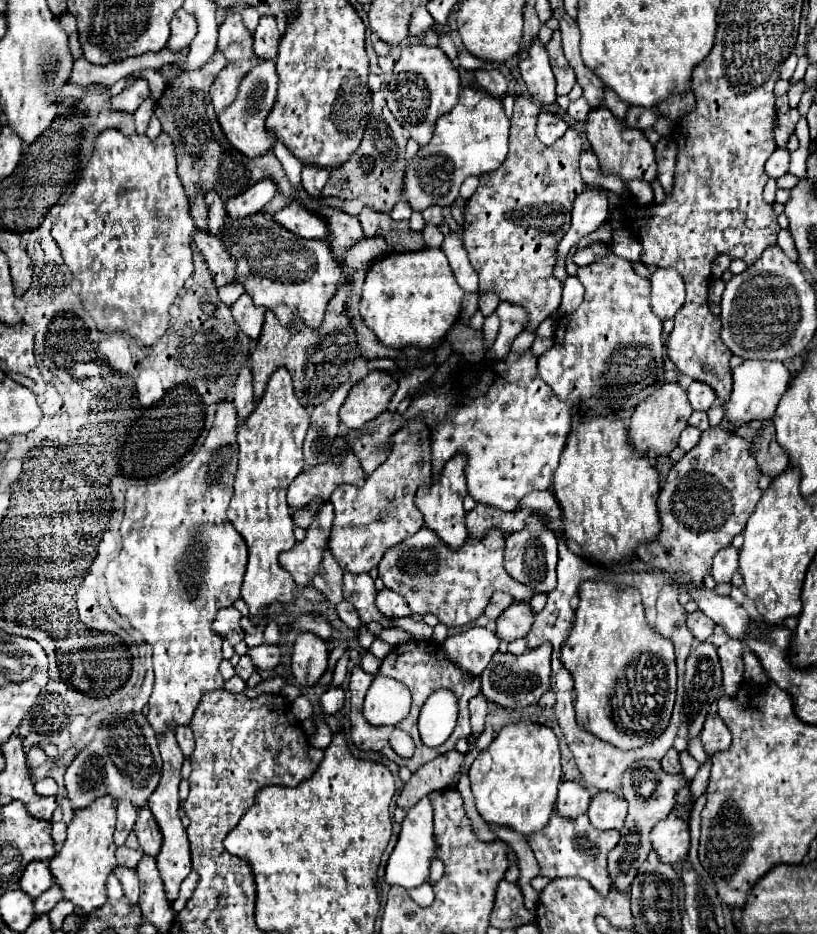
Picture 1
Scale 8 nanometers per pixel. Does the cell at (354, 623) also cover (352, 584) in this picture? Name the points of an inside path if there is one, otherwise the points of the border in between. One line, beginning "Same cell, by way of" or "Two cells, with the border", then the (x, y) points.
Two cells, with the border (344, 599), (349, 601), (349, 603), (351, 603), (351, 605), (355, 607), (357, 613), (359, 614), (359, 619), (361, 620), (362, 624)

